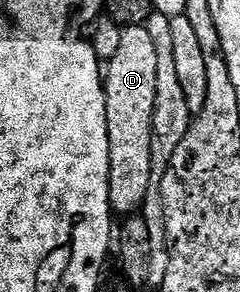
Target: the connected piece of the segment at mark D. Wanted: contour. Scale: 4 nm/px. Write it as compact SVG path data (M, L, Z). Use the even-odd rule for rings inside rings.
M129 24L122 29L117 54L106 61L107 125L109 126L109 198L111 211L126 218L140 211L147 191L152 191L151 122L157 92L157 49L146 26Z

